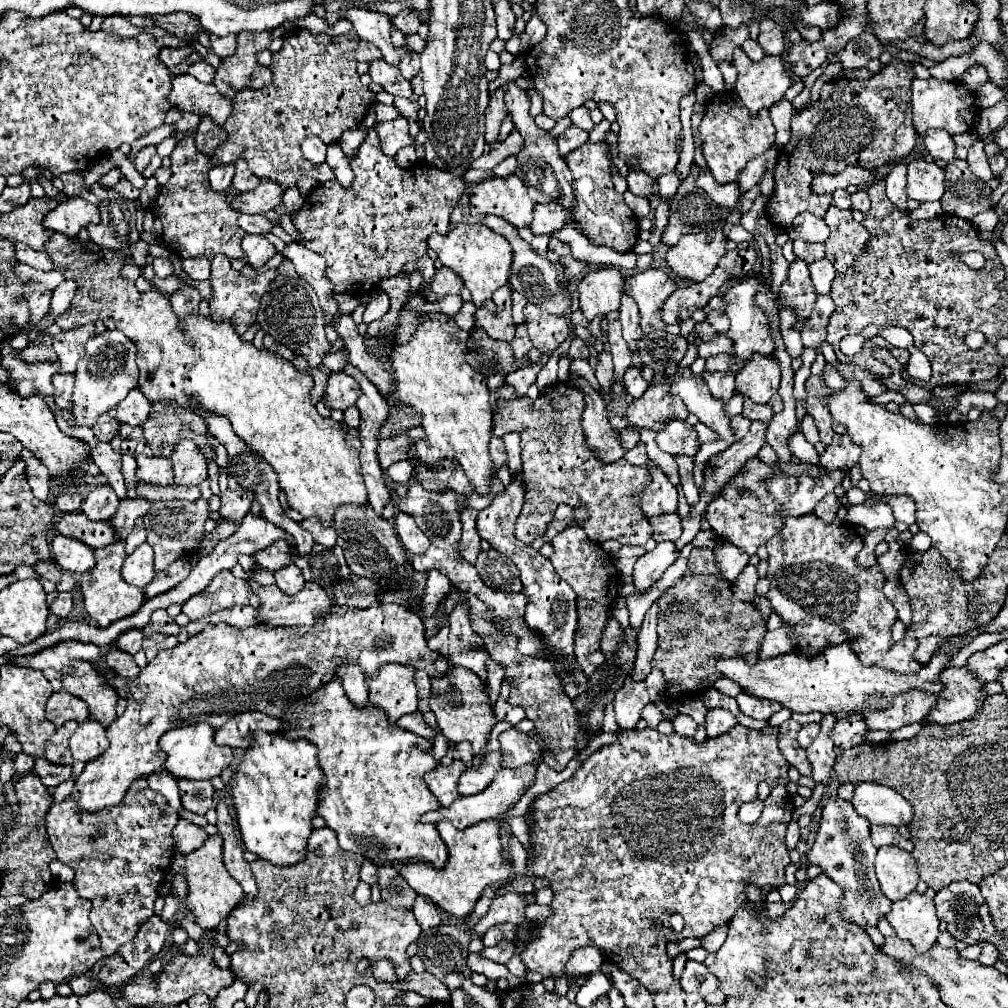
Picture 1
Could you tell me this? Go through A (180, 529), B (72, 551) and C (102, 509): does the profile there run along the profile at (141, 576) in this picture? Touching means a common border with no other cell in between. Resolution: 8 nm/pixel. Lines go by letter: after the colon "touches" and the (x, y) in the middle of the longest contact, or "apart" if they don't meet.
A: touches (153, 554)
B: apart
C: apart

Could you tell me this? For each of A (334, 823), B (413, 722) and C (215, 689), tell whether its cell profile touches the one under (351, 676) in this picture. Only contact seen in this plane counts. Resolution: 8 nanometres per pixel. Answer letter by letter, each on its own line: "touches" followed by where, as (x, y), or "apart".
A: touches (346, 695)
B: apart
C: touches (353, 663)

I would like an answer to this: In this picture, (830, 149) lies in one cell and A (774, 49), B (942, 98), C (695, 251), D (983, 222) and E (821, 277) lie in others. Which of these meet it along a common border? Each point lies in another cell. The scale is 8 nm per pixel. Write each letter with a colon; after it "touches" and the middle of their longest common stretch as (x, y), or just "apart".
A: apart
B: touches (911, 104)
C: apart
D: apart
E: apart

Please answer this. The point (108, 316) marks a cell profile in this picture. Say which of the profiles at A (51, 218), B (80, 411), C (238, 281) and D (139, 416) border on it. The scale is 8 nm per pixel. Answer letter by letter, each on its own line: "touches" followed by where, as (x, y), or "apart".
A: touches (65, 234)
B: touches (137, 350)
C: touches (226, 320)
D: touches (144, 394)

